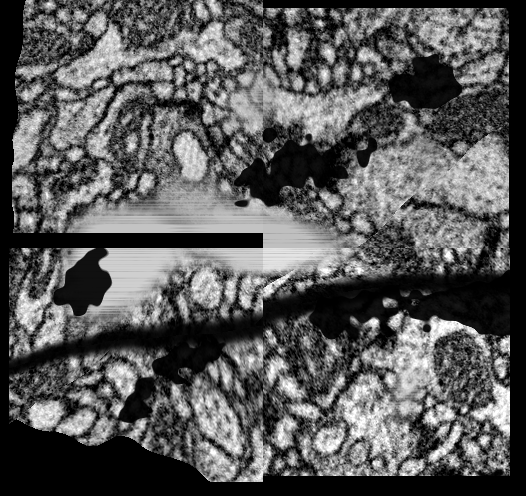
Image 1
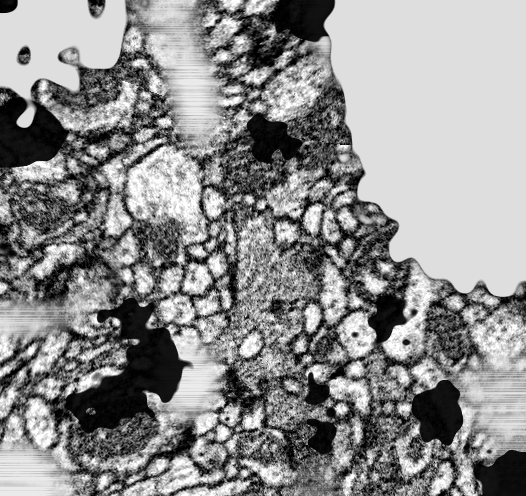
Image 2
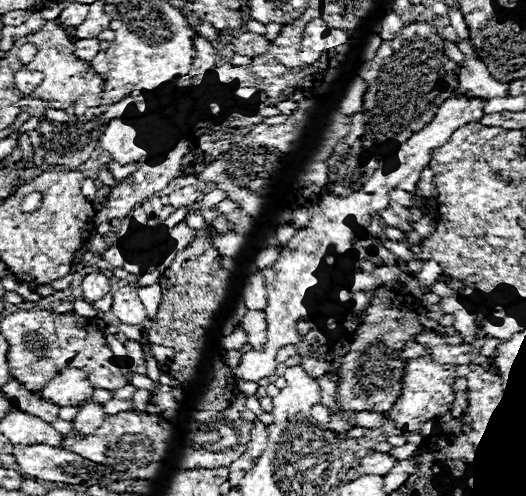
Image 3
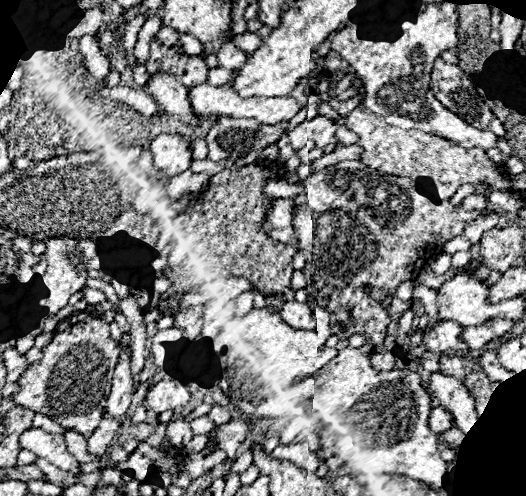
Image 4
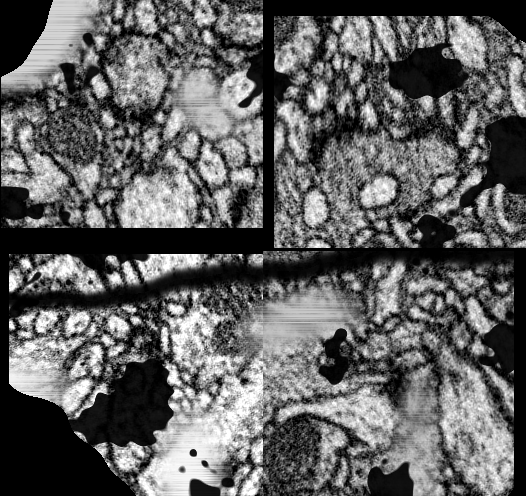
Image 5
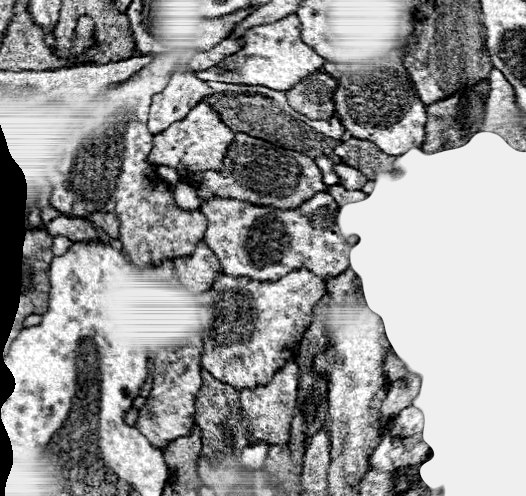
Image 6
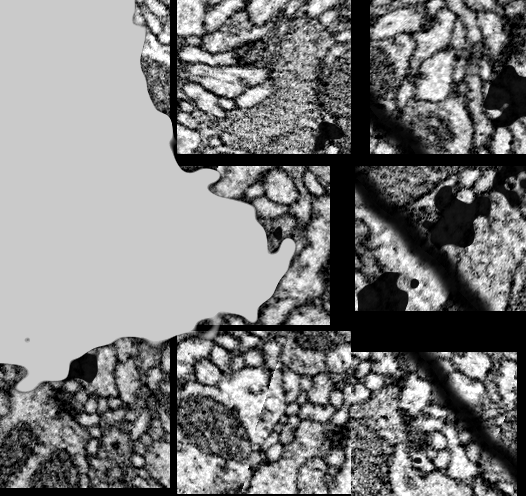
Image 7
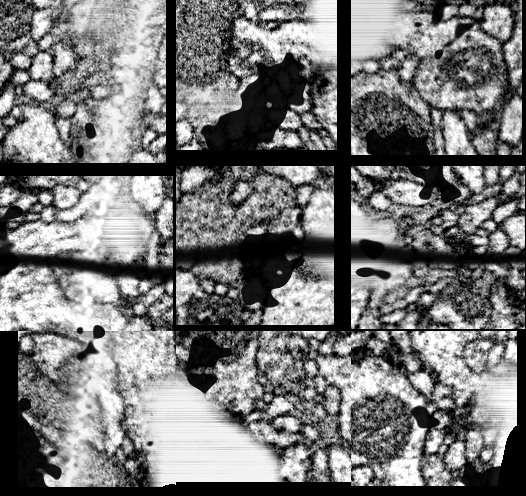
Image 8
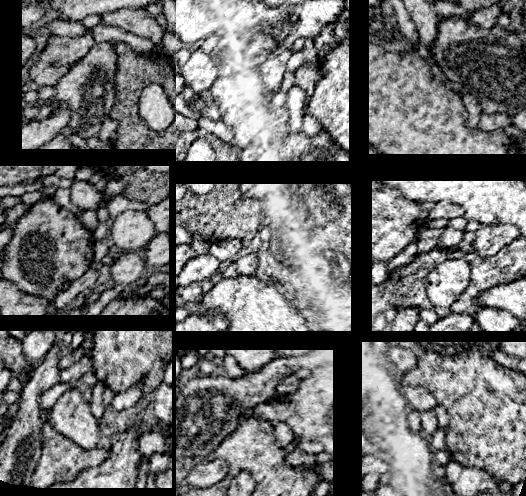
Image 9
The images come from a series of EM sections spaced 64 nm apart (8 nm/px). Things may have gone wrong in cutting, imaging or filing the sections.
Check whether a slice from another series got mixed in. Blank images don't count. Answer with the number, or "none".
6

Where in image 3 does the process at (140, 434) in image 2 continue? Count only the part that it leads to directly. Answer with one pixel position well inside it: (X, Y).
(39, 342)

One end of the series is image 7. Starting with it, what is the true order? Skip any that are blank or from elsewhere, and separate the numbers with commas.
7, 4, 8, 2, 5, 9, 1, 3

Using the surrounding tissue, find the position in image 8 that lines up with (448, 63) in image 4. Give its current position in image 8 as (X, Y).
(34, 349)

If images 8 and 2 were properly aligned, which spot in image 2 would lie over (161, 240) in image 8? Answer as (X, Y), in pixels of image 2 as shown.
(335, 293)

